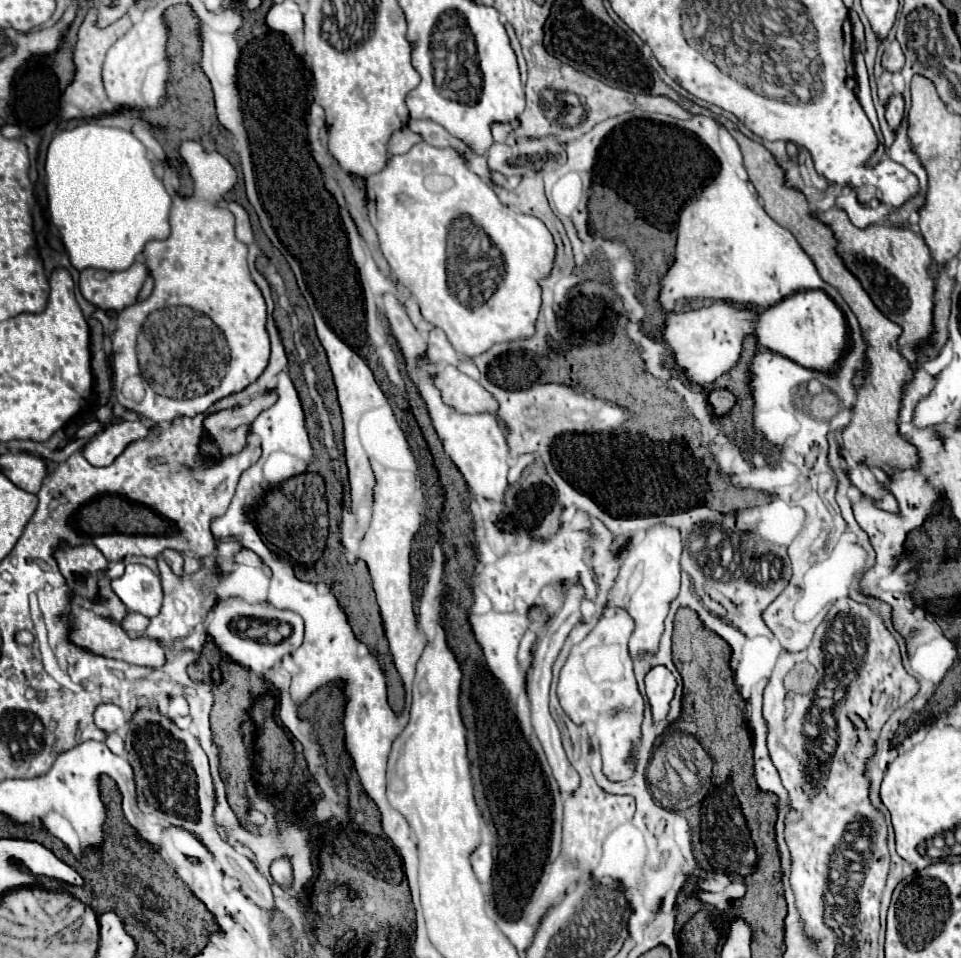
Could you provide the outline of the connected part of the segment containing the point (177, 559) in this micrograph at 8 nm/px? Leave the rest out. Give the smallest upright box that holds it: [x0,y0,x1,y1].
[163,549,183,577]

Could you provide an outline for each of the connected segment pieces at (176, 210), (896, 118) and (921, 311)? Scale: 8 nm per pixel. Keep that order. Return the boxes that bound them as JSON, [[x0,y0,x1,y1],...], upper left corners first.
[[83,141,271,467],[885,95,905,129],[815,207,935,349]]

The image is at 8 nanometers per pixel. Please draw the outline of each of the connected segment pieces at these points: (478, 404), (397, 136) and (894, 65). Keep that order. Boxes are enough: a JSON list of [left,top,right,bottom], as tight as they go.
[[433,365,507,435],[389,127,421,155],[883,39,905,71]]

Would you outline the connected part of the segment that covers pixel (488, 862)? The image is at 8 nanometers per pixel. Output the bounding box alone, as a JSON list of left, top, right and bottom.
[471,843,493,881]

